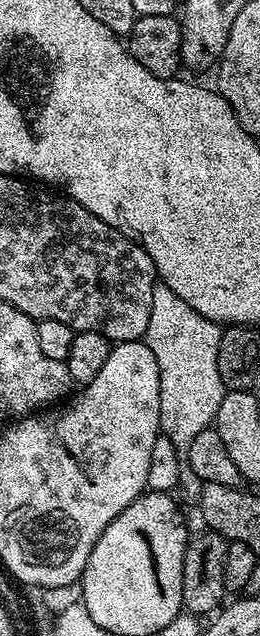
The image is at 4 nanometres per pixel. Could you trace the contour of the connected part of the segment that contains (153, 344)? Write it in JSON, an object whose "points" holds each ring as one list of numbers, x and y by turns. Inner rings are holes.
{"points":[[163,283,153,285,151,294,151,319,147,324,147,330,143,337,148,349,155,356,159,366,160,396,159,396,159,420,160,433,168,438,178,453,187,454,191,441,199,431,210,427,215,421,219,405,227,391,222,378,219,375,218,350,221,341,222,329,213,320,203,318,175,290,171,290]]}

